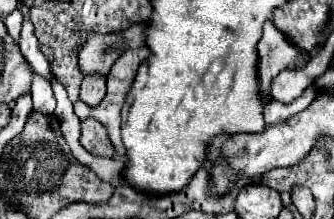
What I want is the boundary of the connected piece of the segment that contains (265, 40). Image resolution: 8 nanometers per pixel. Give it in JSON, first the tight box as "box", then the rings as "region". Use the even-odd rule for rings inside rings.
{"box":[257,20,311,104],"region":[[[267,20],[263,26],[263,36],[257,44],[257,56],[257,76],[263,104],[271,102],[269,90],[281,70],[295,70],[311,60],[311,54],[295,48],[295,44],[291,44],[271,20]]]}

